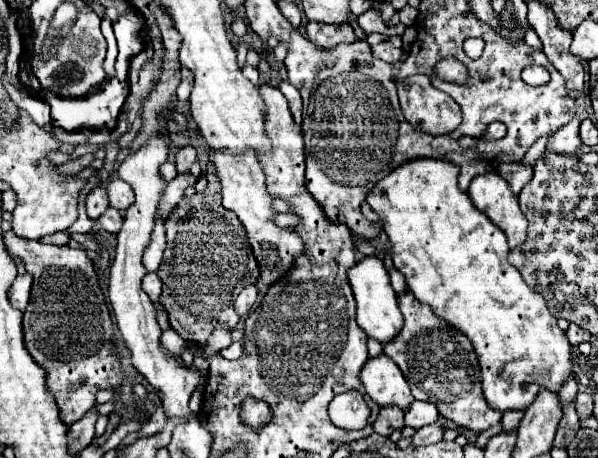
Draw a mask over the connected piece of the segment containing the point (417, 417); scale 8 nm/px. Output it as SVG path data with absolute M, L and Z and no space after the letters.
M413 401L407 409L405 409L405 425L421 429L429 423L435 423L439 417L437 409L433 403L425 403L425 401Z

